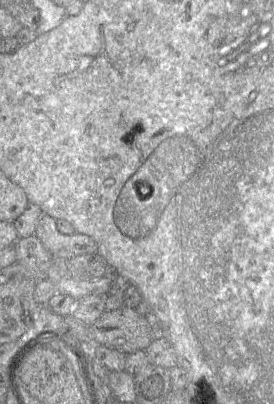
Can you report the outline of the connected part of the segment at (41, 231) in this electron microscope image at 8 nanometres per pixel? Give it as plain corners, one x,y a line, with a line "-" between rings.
48,214
40,218
35,235
53,257
70,259
98,251
98,245
92,237
76,232
71,235
61,233
57,228
57,220

